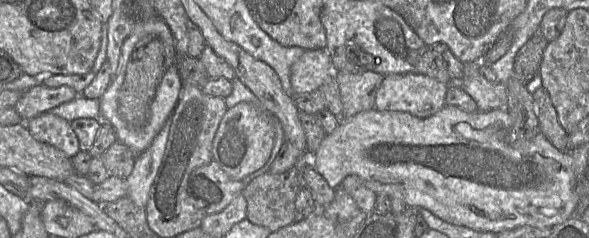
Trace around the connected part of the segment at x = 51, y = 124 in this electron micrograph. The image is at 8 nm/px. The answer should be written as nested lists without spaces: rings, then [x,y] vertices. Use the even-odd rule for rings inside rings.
[[[51,112],[42,113],[25,124],[36,140],[57,148],[69,158],[80,151],[79,140],[70,122]]]

